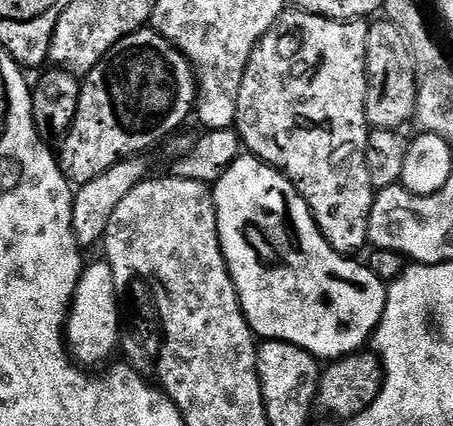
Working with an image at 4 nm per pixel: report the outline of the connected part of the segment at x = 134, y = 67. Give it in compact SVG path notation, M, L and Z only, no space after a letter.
M149 26L116 42L116 46L112 46L108 54L104 54L102 61L91 72L85 73L80 87L82 93L78 99L74 124L61 141L62 153L59 151L56 156L58 169L74 186L92 182L122 160L146 154L142 152L156 147L161 140L169 141L189 116L191 119L196 108L194 69L174 45Z

